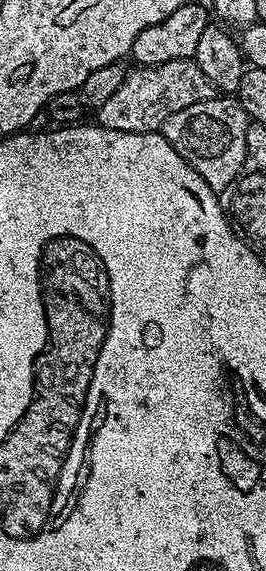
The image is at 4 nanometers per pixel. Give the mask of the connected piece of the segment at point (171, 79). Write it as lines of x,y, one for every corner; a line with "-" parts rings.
193,59
173,60
155,68
134,71
127,75
120,90
96,109
96,120
101,127
121,132
157,132
172,114
180,114
180,110
188,110
188,106
216,96
216,89
204,78
204,70
200,70

